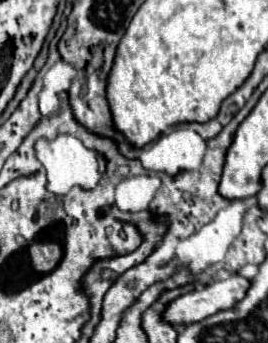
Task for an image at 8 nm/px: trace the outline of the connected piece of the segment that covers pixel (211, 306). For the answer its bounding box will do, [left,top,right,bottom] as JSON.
[162,275,250,327]

